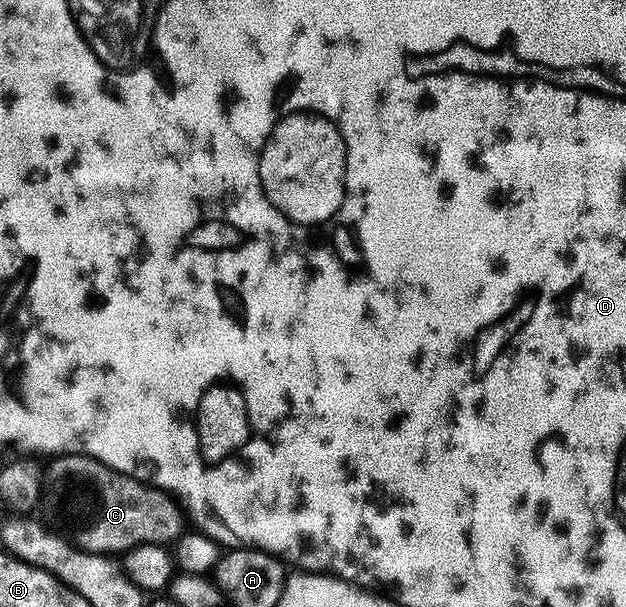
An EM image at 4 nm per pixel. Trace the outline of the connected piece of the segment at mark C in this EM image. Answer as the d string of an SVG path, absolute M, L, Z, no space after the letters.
M59 455L51 458L49 463L46 471L48 482L44 487L44 507L46 503L51 517L59 523L57 526L82 550L114 557L131 551L142 543L173 544L184 533L188 519L183 508L175 496L159 487L114 471L91 455Z

